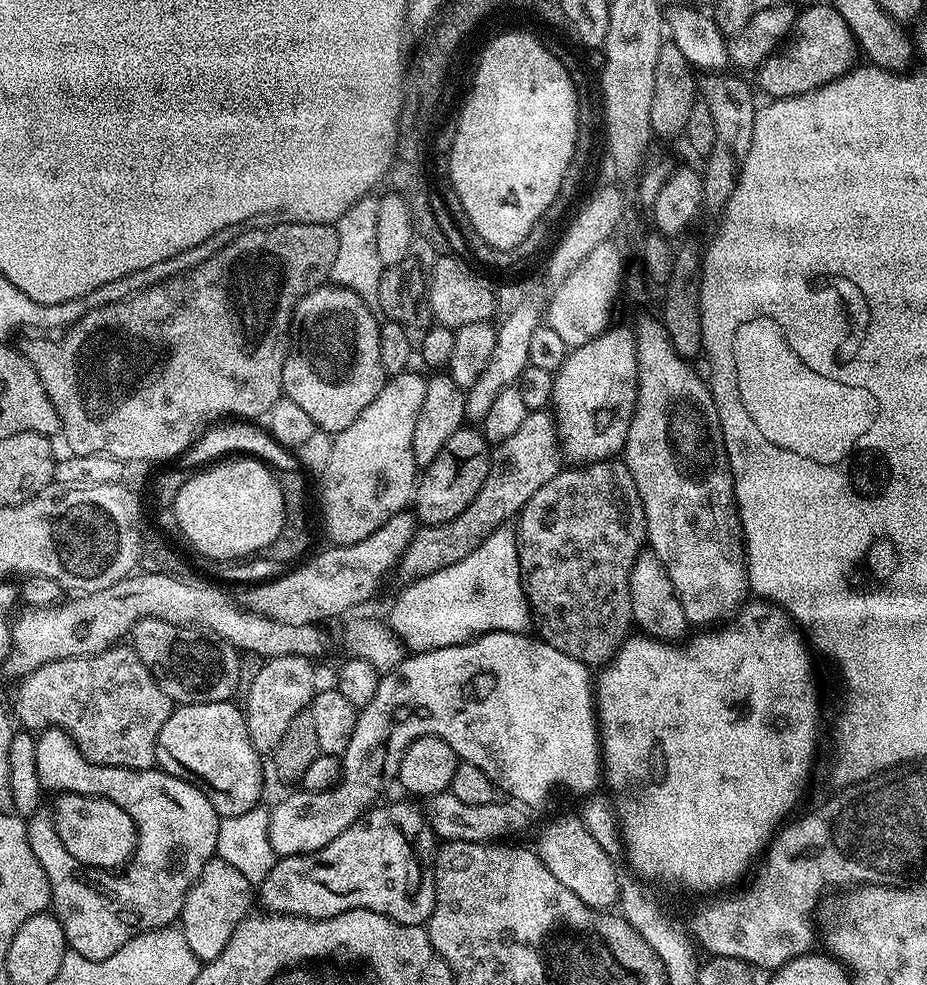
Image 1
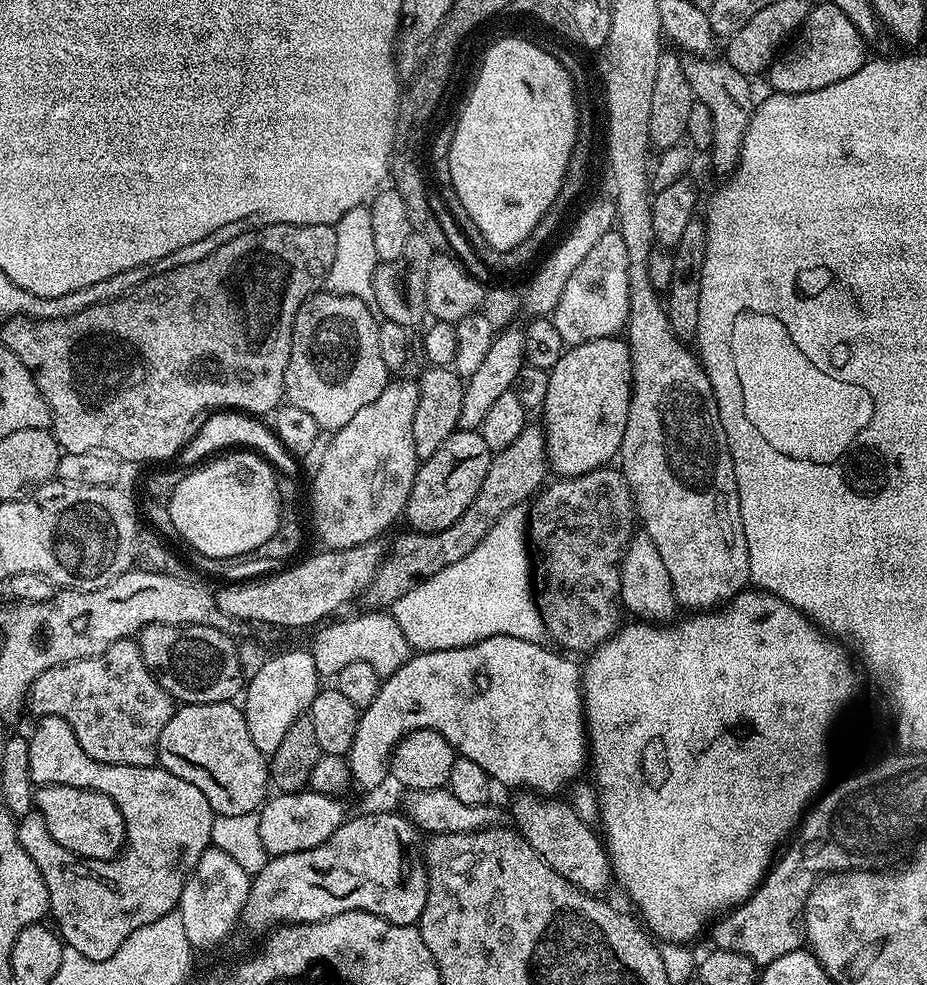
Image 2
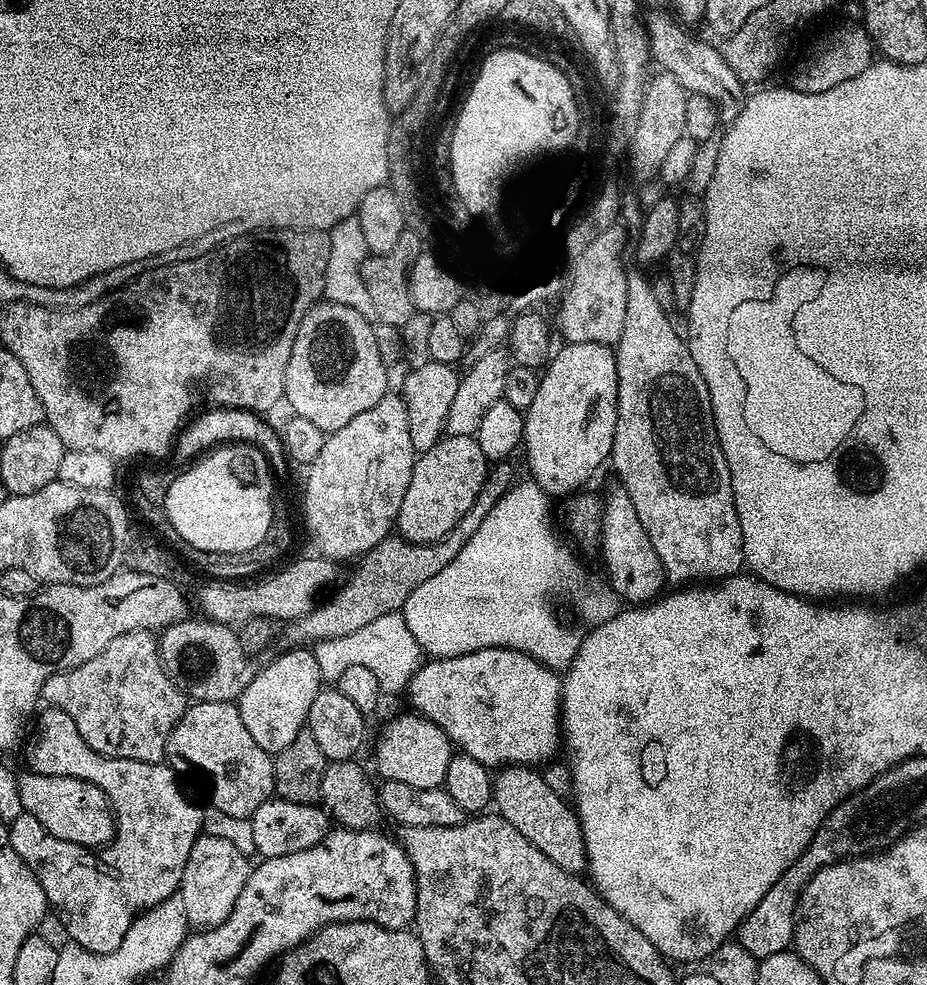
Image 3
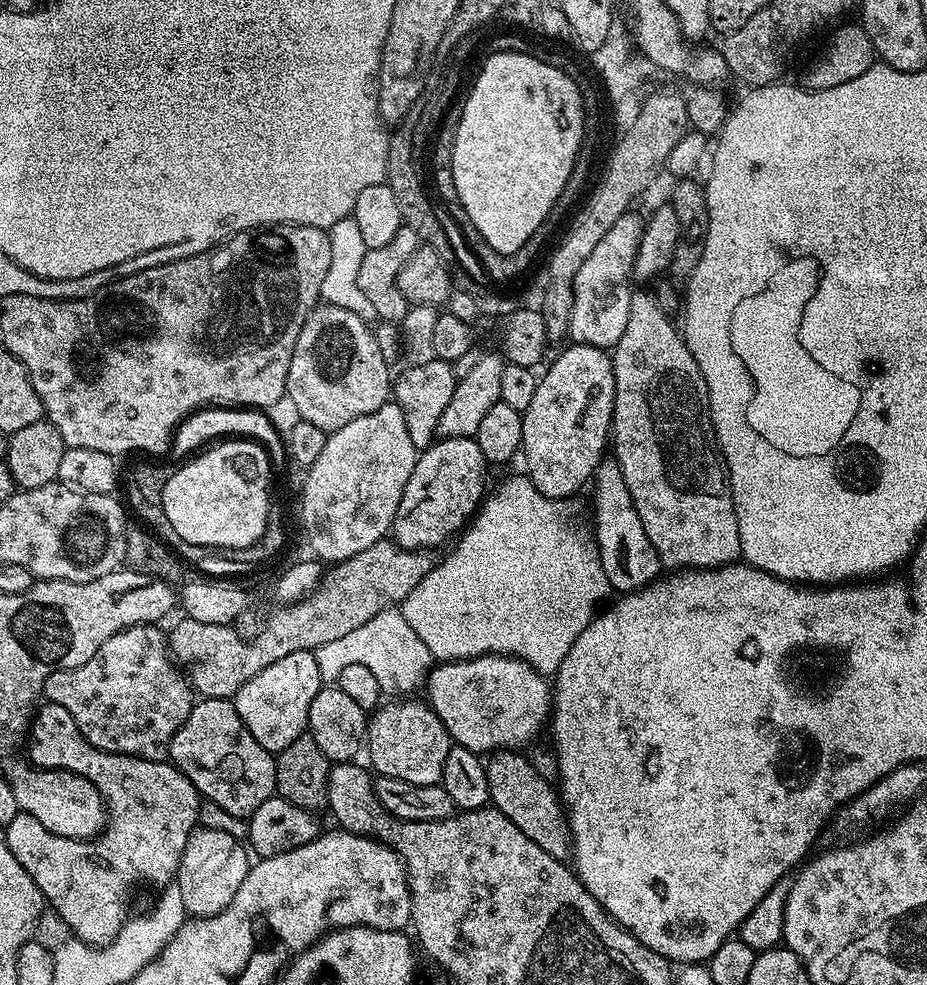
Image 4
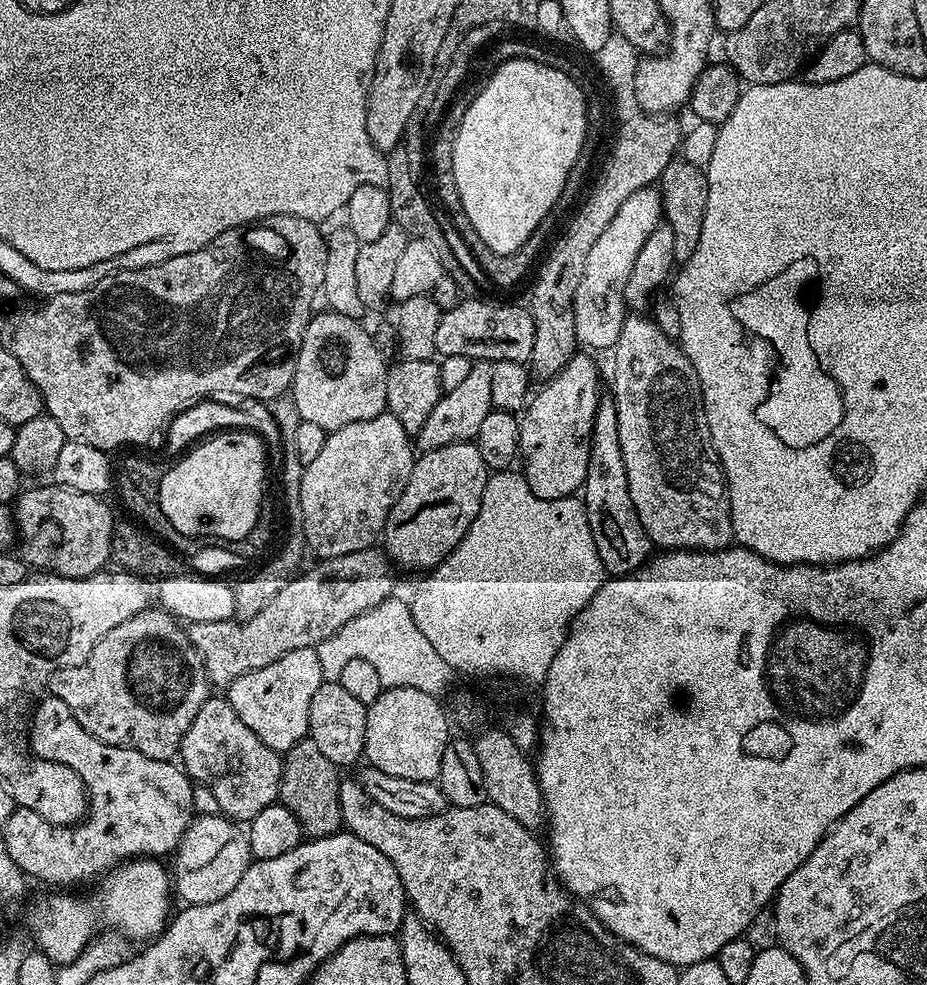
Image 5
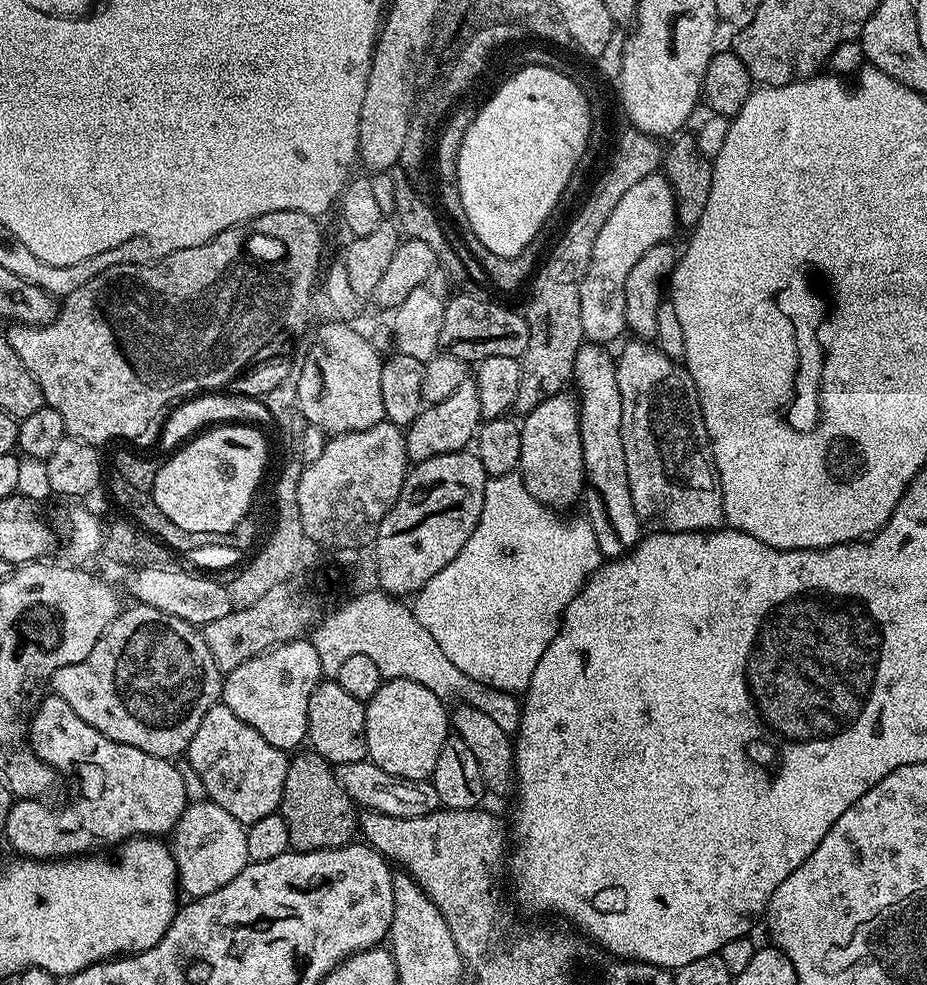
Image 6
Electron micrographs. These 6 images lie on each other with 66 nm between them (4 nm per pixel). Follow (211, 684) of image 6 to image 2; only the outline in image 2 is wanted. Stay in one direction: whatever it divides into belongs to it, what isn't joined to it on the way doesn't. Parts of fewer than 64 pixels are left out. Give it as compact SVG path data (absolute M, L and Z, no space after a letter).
M125 638L114 642L105 652L90 658L75 660L69 664L59 664L34 678L28 691L27 707L32 708L33 717L61 716L74 730L82 750L98 762L118 766L153 767L158 757L156 747L166 722L170 722L174 711L174 701L168 691L153 678L151 670L140 653L140 645L135 639Z

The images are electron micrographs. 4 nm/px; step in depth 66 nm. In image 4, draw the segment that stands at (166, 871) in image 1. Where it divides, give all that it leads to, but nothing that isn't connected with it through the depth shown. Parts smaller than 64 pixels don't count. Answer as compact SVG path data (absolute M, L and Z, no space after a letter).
M44 702L37 707L33 717L32 726L28 730L28 738L26 741L26 755L29 760L38 768L63 768L65 772L73 772L82 778L86 778L100 792L100 797L104 799L104 811L106 813L106 823L102 831L95 838L87 840L75 840L74 838L62 838L58 834L54 834L50 830L46 830L46 826L42 826L42 822L38 822L38 818L34 818L30 814L20 811L14 818L14 822L10 822L2 832L6 838L6 842L10 846L10 854L14 854L14 858L18 858L22 870L26 870L26 874L30 874L30 878L34 878L34 886L38 886L38 890L43 894L47 907L52 908L60 915L60 920L69 928L71 935L75 939L80 940L83 944L108 944L118 934L118 930L122 930L128 912L128 895L132 892L135 884L140 884L145 880L148 884L156 884L155 886L163 886L173 879L174 873L180 867L180 859L186 850L186 842L189 836L196 831L200 818L200 801L202 799L196 787L190 782L190 778L183 776L171 762L163 760L143 760L137 756L127 756L126 754L114 754L106 750L98 750L90 742L86 742L86 738L82 734L82 730L78 730L78 726L74 722L74 718L70 718L69 712L62 706L51 702Z

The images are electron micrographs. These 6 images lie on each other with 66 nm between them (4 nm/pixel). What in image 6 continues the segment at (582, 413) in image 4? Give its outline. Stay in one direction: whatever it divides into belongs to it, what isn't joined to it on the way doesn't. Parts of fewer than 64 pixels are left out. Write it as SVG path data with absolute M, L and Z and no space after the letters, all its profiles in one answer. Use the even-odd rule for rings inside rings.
M567 391L546 398L530 410L520 424L522 454L518 469L526 490L553 510L568 510L581 499L586 487L582 438L580 437L580 405L575 395ZM569 395L569 396L568 396Z

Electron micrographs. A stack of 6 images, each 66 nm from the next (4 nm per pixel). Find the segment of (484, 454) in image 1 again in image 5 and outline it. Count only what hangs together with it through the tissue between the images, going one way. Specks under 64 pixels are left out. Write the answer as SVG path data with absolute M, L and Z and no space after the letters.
M474 442L420 452L410 470L410 482L406 482L406 490L402 490L398 502L394 502L394 510L390 510L382 533L382 548L389 561L404 568L428 568L424 570L435 569L436 565L444 563L458 542L462 542L466 530L470 530L482 506L482 490L486 490L489 475L490 469L486 462L482 462L482 454L478 454L478 446Z

